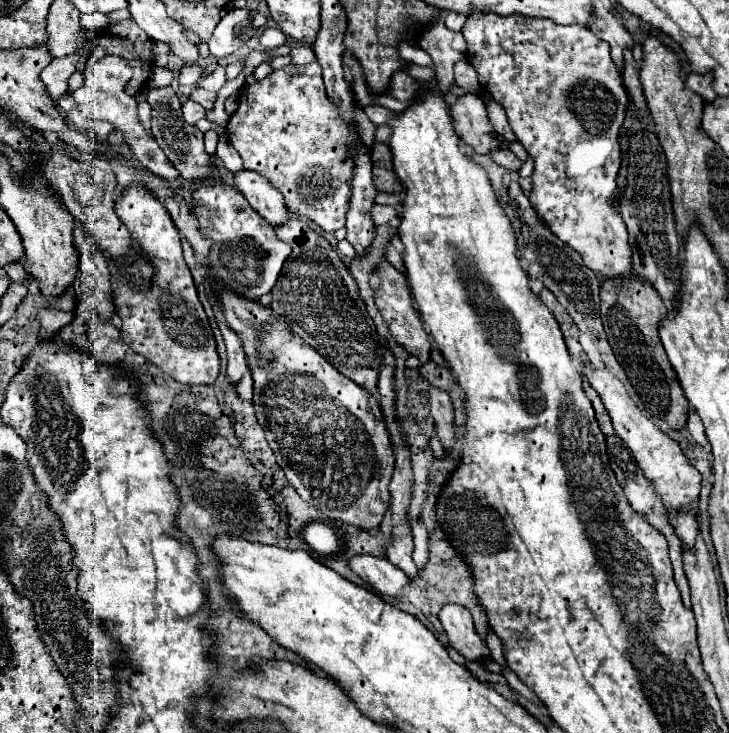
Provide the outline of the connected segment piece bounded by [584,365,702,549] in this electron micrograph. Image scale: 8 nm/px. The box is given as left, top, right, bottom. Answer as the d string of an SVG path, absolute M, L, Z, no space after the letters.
M584 365L584 375L588 377L590 385L598 391L602 403L606 405L612 425L618 437L626 441L632 455L636 457L638 467L644 471L644 477L654 485L658 497L664 503L664 509L668 513L668 521L674 527L674 533L682 541L682 547L694 549L694 541L698 535L698 519L696 519L696 507L698 507L698 493L700 493L700 473L688 463L684 453L680 451L678 443L672 441L668 435L664 435L650 419L642 415L642 411L634 405L634 401L624 391L622 383L608 371L608 369L596 369L594 365Z

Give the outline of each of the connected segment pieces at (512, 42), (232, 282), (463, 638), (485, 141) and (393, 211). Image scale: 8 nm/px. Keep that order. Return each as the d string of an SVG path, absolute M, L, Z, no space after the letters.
M472 13L468 17L466 25L464 25L464 39L466 39L466 45L468 45L468 61L476 69L480 85L504 107L508 123L510 123L514 135L524 145L528 155L534 157L534 161L536 161L534 175L532 175L534 191L530 195L530 203L534 205L538 215L548 223L550 231L556 237L560 237L566 245L570 245L572 249L576 249L584 257L584 263L592 271L600 273L602 277L630 277L630 273L632 273L632 251L630 251L630 245L628 245L628 233L626 233L626 225L624 225L622 217L616 215L616 207L612 205L614 191L616 191L616 175L618 175L618 169L620 169L618 131L622 127L622 121L624 121L630 99L628 99L628 93L626 93L626 89L622 85L622 73L618 71L618 67L610 59L608 43L598 39L590 29L586 29L582 25L562 27L562 25L554 23L552 19L540 19L540 17L532 19L532 17L524 17L524 15L502 17L502 15L494 15L494 13Z
M232 185L200 187L192 193L192 211L200 221L200 233L214 239L210 271L238 295L258 299L268 293L290 255L290 247L276 237L274 229L248 205L244 195Z
M444 605L440 611L440 621L442 621L442 627L448 635L450 645L460 655L464 655L464 659L476 661L476 663L490 659L490 651L488 651L486 643L474 631L472 615L466 607Z
M476 95L458 97L458 101L454 103L450 113L454 119L456 133L476 153L488 155L488 153L500 149L496 131L488 121L488 113L486 113L482 99L478 99Z
M376 205L372 209L372 219L376 225L388 225L398 215L400 215L400 211L396 207L388 207L388 205Z

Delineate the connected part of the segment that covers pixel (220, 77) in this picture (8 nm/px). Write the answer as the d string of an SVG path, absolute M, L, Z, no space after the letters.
M218 67L218 69L216 69L216 75L206 75L206 77L202 77L202 79L198 81L198 87L216 93L216 91L220 91L220 89L224 87L224 83L226 83L226 71L224 71L224 67Z

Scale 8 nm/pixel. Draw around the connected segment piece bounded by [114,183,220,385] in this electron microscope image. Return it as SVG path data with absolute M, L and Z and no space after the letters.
M132 183L128 189L124 189L122 197L118 197L118 201L116 201L116 213L118 213L120 221L128 227L128 231L132 235L134 249L138 253L142 253L144 257L150 257L148 261L158 271L150 283L150 289L138 293L126 279L120 279L120 269L114 267L114 277L116 277L114 279L114 303L116 303L116 315L122 321L122 339L136 353L148 357L154 365L158 365L164 373L168 373L176 381L188 383L188 385L212 385L220 371L220 357L216 353L216 341L214 341L210 323L206 319L202 303L198 301L190 269L186 267L184 257L182 257L178 229L172 225L172 219L166 213L164 205L158 203L150 195L150 191L140 183Z

